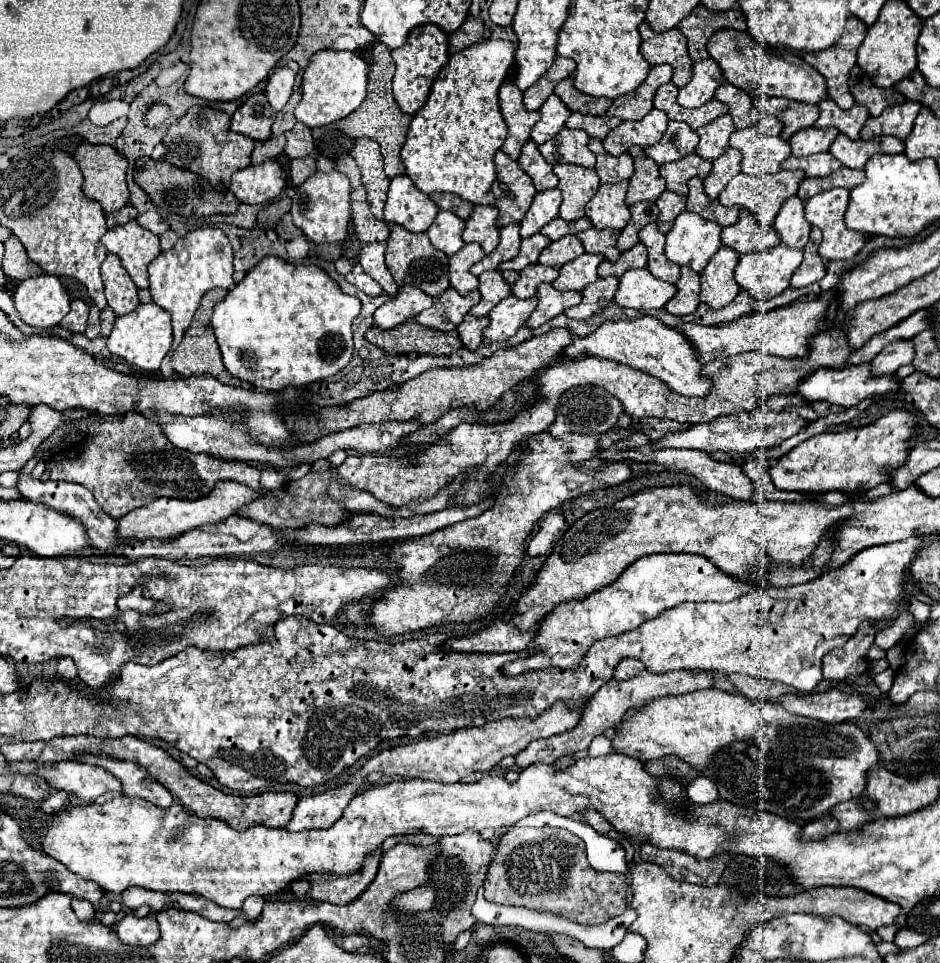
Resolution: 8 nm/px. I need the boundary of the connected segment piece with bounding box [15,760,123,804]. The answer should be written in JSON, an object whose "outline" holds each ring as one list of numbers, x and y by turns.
{"outline":[[23,760,21,766,15,766,15,772,21,774,39,774,47,780,51,788,67,790,69,794,75,794,83,802,91,804,97,796,105,792,121,792,123,786,119,778,115,778,111,772,93,766,83,764,75,760,57,762,53,766,35,766,31,760]]}

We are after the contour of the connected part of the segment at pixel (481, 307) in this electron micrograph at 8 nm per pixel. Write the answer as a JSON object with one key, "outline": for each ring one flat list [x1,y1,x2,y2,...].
{"outline":[[493,270,493,272,483,272,479,276,479,292,481,292,481,302,469,310,469,314,475,316,487,316,497,302,501,302,505,296,511,296,511,286,503,280,503,276]]}

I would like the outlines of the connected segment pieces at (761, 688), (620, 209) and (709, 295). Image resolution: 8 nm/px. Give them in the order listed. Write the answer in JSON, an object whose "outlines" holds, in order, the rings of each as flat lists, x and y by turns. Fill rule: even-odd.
{"outlines":[[[725,674,725,676,741,694,745,694,749,698,775,700,777,696,791,692,789,686,779,684,779,682,771,682,771,680,763,680,763,678,753,678,753,676,743,676,743,674]],[[627,180,619,184,601,184,597,194,585,206,585,214,595,228,623,230,627,226,631,218,629,208,625,204,627,188,629,188]],[[721,246,701,274,701,302,713,310,725,308,739,292,739,286,733,278,737,260,739,254,735,254,735,250]]]}

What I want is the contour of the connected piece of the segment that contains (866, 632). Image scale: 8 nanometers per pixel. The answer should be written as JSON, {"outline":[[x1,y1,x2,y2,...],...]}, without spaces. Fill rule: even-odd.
{"outline":[[863,622,845,646,827,652,823,656,823,676,831,682,841,682,851,674,857,674,861,670,861,656,865,656,873,644,873,634,875,626]]}

